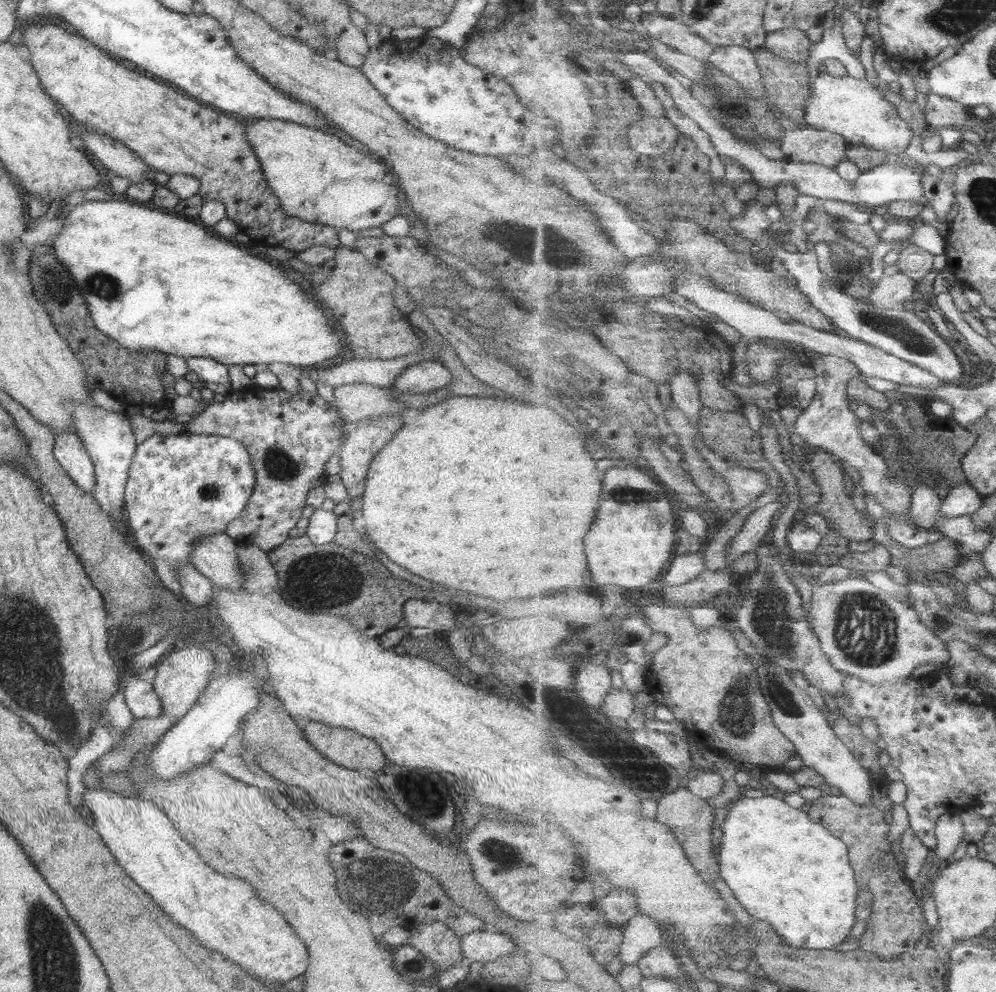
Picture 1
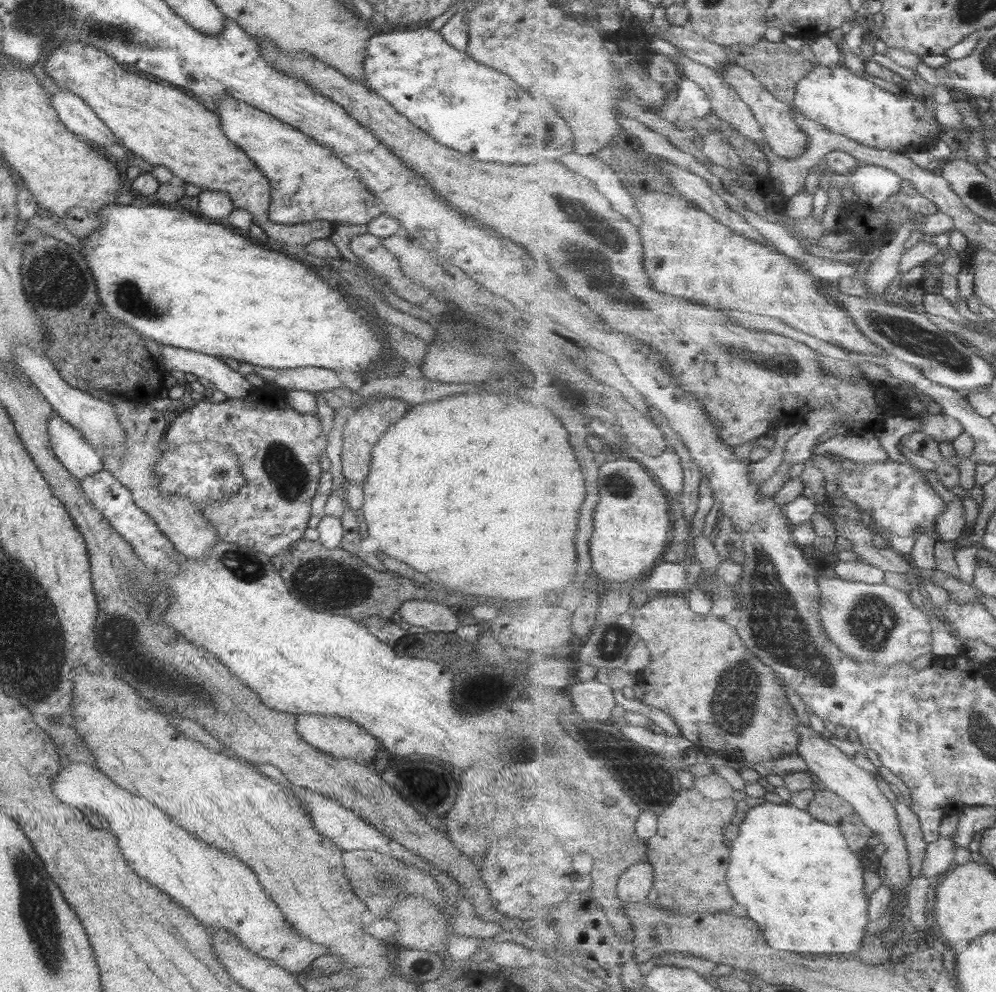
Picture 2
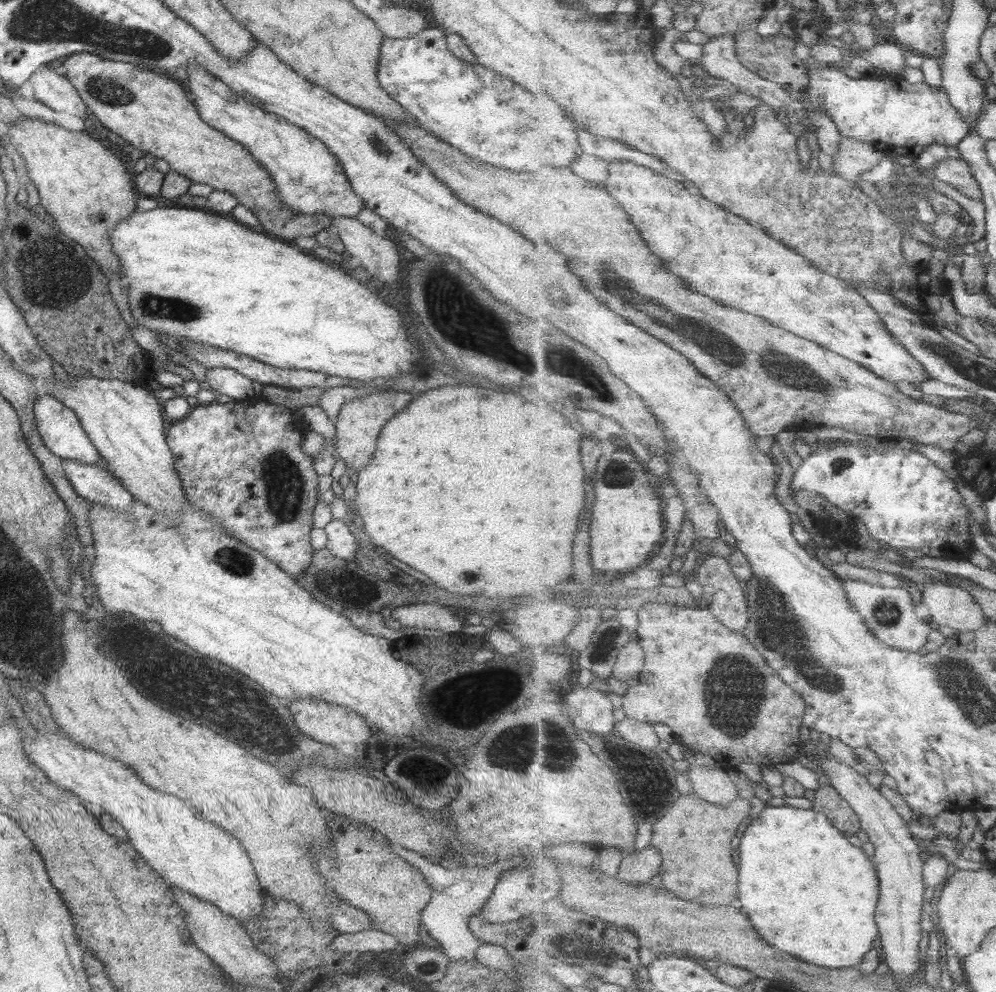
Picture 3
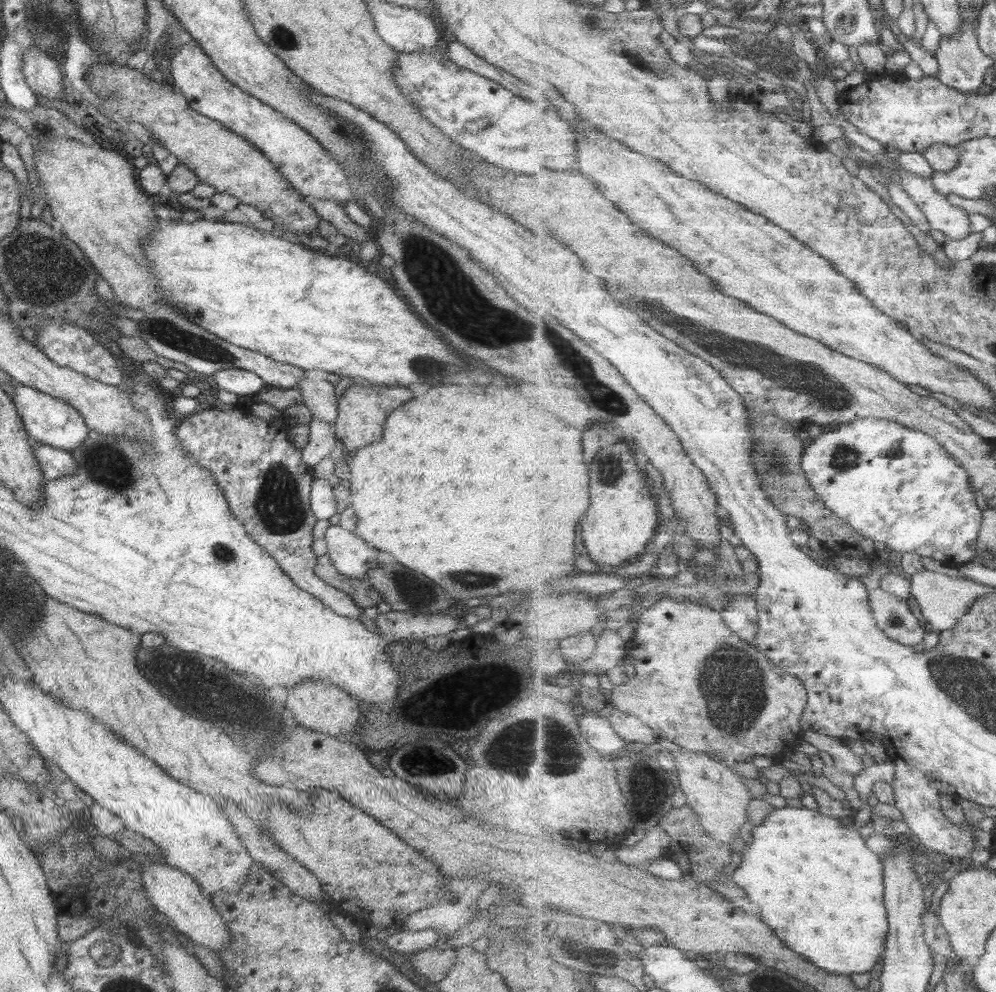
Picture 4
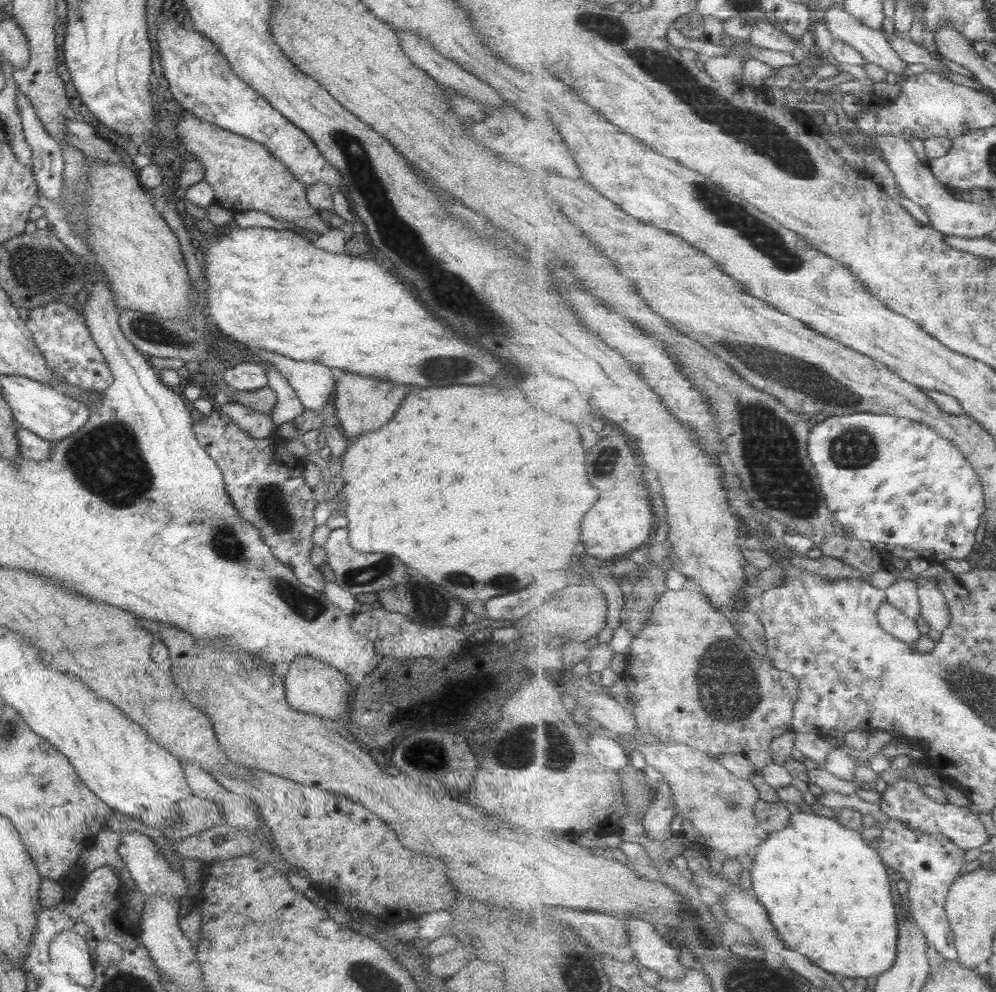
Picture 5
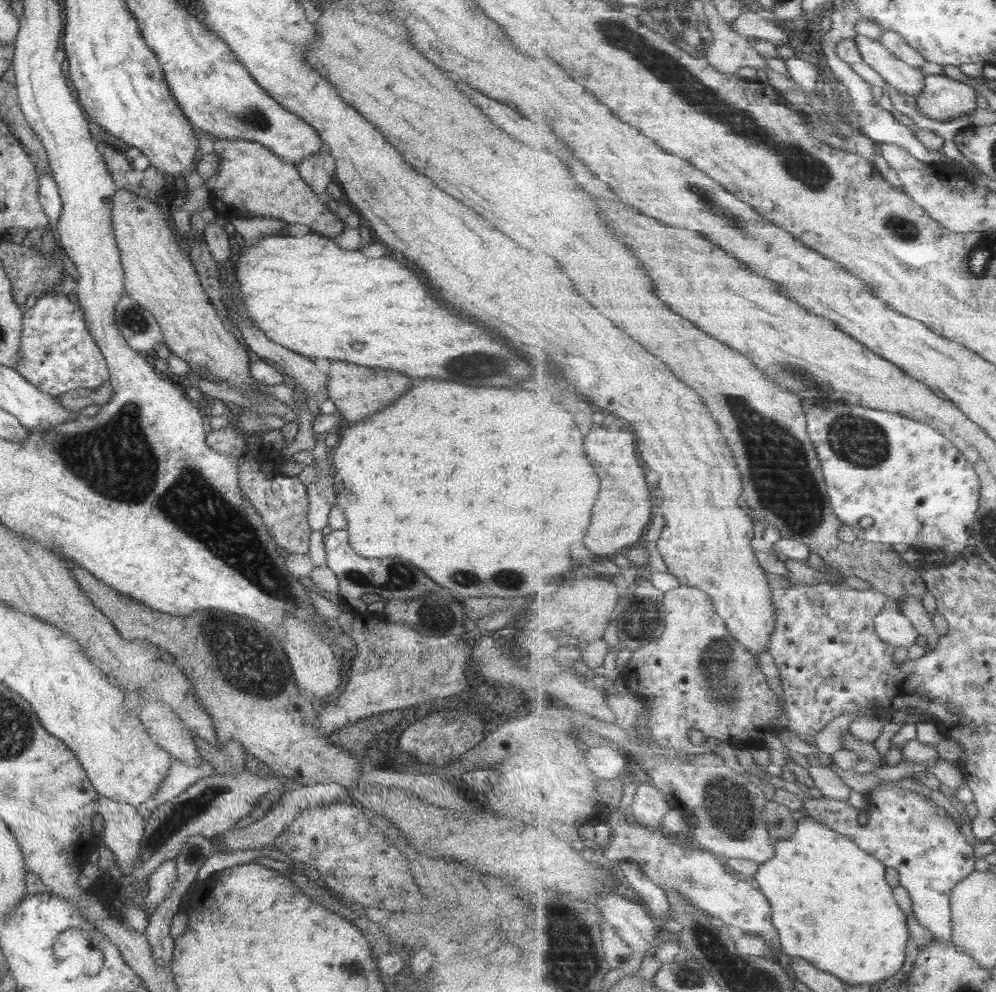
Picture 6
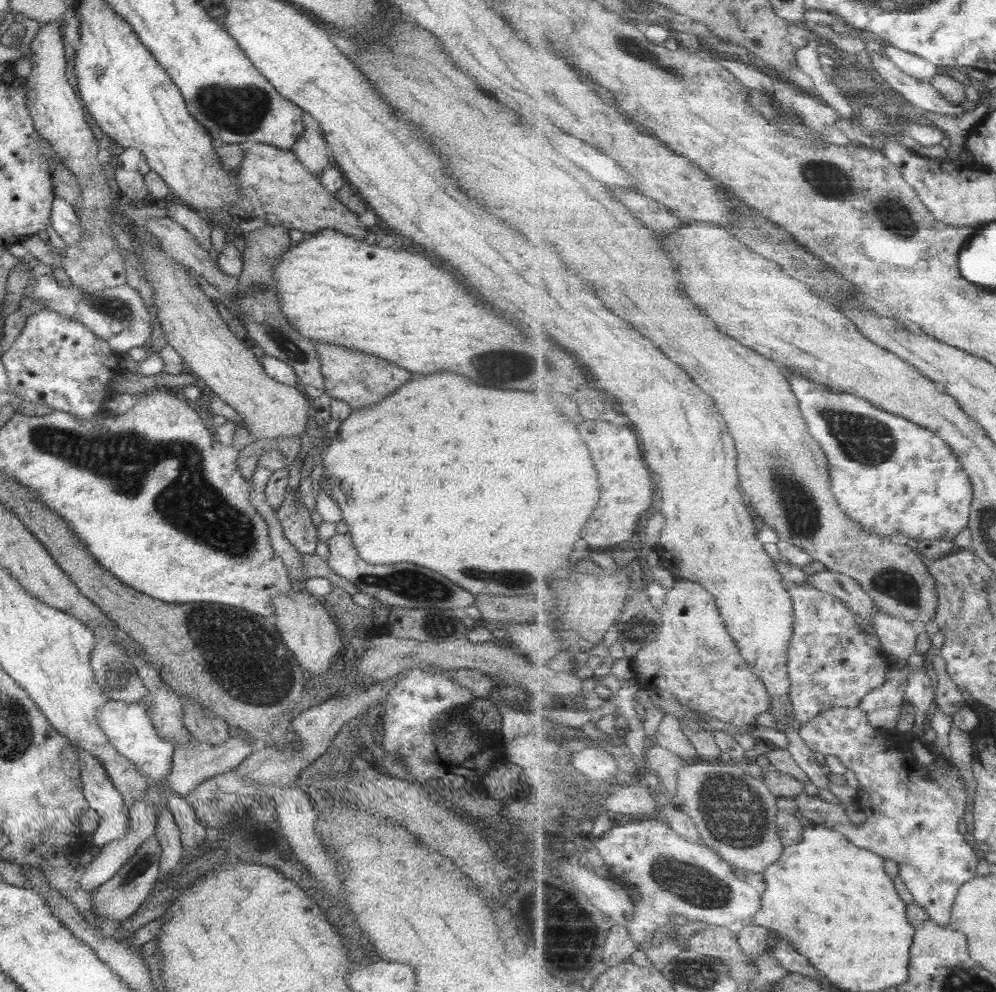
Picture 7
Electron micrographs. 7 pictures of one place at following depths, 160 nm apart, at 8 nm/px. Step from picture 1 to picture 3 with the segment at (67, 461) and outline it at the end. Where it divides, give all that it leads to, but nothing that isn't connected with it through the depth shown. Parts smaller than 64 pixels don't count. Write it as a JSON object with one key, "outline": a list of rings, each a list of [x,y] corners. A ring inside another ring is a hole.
{"outline":[[[49,395],[37,397],[33,403],[33,418],[39,437],[44,446],[60,459],[73,460],[93,466],[100,460],[99,453],[89,441],[76,415]]]}

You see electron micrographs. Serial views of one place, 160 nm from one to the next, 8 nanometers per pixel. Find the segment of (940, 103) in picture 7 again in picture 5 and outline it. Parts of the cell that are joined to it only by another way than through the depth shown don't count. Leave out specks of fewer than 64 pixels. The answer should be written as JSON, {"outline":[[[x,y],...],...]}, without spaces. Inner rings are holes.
{"outline":[[[844,2],[835,3],[822,14],[821,20],[829,28],[834,39],[853,46],[868,62],[879,65],[889,76],[910,76],[909,64],[889,44],[878,30],[865,26],[858,18],[846,11]]]}

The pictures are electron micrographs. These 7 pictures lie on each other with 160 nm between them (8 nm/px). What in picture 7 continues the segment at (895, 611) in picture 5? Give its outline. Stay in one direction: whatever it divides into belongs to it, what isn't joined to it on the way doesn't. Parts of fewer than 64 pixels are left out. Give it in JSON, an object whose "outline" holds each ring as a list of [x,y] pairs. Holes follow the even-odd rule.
{"outline":[[[877,608],[872,625],[889,656],[903,658],[907,662],[915,654],[918,624]]]}

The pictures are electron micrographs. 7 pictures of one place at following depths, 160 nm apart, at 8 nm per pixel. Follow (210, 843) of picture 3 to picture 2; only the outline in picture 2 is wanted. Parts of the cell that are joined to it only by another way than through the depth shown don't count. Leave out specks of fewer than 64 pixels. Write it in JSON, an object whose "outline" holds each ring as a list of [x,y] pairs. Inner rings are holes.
{"outline":[[[71,763],[66,767],[60,765],[58,773],[54,775],[53,792],[55,796],[66,805],[73,806],[80,811],[85,811],[89,816],[99,814],[105,818],[111,834],[115,834],[117,846],[121,850],[121,856],[129,864],[129,868],[147,880],[151,886],[167,894],[173,902],[184,908],[191,917],[195,918],[203,927],[209,929],[221,929],[225,933],[234,936],[247,950],[272,962],[275,966],[285,969],[296,976],[300,975],[310,962],[321,955],[326,954],[327,946],[312,943],[308,938],[291,930],[285,924],[285,917],[279,908],[263,894],[261,886],[257,884],[257,878],[253,872],[243,866],[237,858],[225,856],[221,850],[209,846],[196,838],[193,838],[186,830],[171,822],[166,814],[163,814],[155,805],[147,802],[144,798],[137,798],[129,794],[129,791],[113,784],[96,767],[93,768],[85,763]]]}

